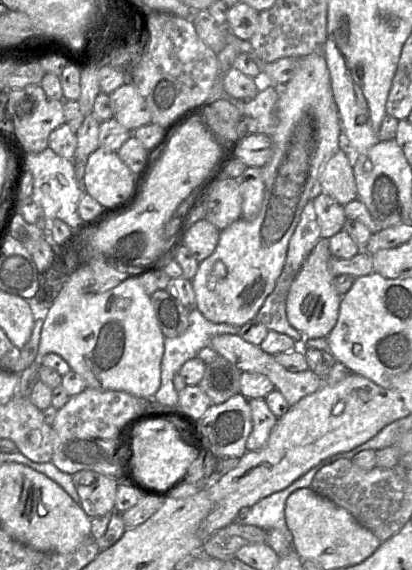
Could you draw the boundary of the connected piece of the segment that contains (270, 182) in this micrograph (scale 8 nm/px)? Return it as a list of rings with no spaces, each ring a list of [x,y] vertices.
[[[322,49],[299,58],[298,67],[292,78],[278,88],[277,126],[271,135],[273,155],[269,162],[261,167],[264,197],[260,211],[252,221],[241,218],[221,230],[216,249],[199,263],[192,279],[196,309],[214,323],[241,327],[255,319],[282,272],[290,238],[298,225],[305,205],[319,193],[318,179],[323,166],[338,150],[346,148],[330,73]]]

